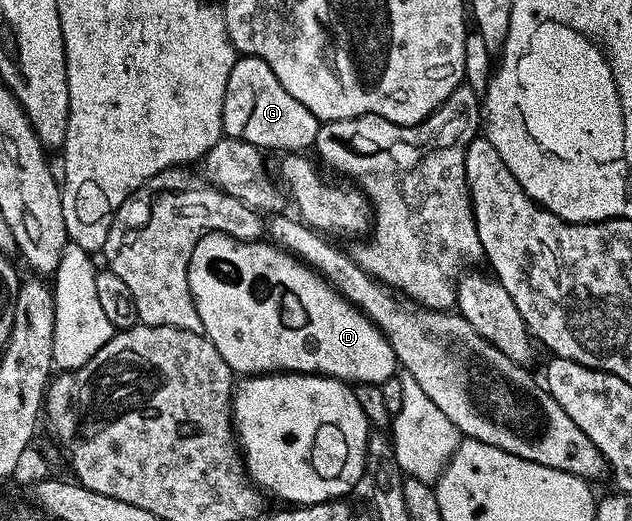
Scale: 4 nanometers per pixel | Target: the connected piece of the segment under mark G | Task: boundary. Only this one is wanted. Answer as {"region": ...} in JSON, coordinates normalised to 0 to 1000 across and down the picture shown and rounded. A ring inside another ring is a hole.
{"region":[[[381,107],[366,127],[366,144],[359,148],[359,180],[353,180],[353,234],[350,251],[364,269],[381,269],[388,276],[396,276],[415,288],[434,284],[443,296],[476,296],[494,286],[502,274],[502,259],[508,248],[509,232],[492,219],[454,173],[448,173],[448,163],[441,159],[441,150],[435,150],[435,134],[429,134],[413,115],[402,107]]]}

